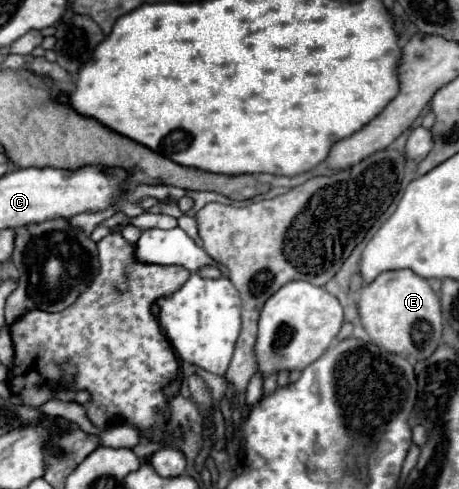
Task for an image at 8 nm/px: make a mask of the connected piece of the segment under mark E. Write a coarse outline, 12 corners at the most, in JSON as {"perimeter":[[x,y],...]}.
{"perimeter":[[413,270],[363,286],[371,342],[421,362],[443,342],[441,300]]}

